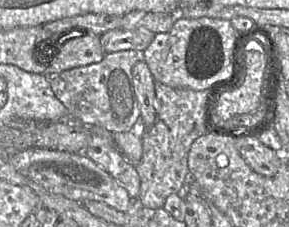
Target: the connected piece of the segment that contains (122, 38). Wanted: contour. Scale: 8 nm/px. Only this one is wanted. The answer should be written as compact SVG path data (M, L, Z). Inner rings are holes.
M119 28L103 33L99 39L105 53L133 50L141 54L152 42L154 35L149 31Z

